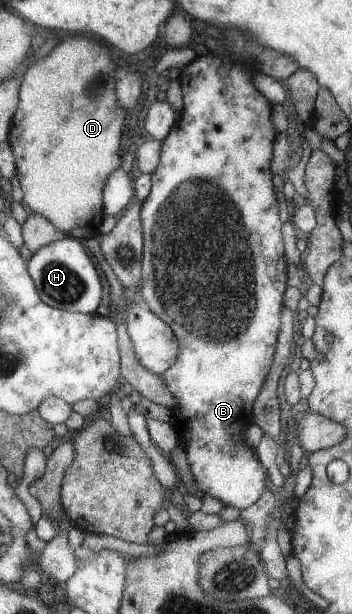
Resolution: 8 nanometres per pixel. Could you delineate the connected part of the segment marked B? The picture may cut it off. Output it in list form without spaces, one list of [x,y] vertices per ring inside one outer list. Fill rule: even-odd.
[[[223,29],[222,52],[210,51],[205,55],[195,56],[189,61],[190,68],[182,71],[177,81],[182,90],[181,117],[173,124],[171,131],[160,141],[160,156],[157,167],[150,173],[150,190],[147,197],[141,203],[141,225],[144,225],[144,260],[141,261],[141,285],[133,294],[140,301],[140,295],[155,295],[155,303],[163,311],[162,318],[176,336],[179,345],[179,353],[176,360],[166,369],[160,378],[170,394],[177,400],[176,408],[172,411],[173,418],[170,426],[178,437],[186,441],[183,451],[190,467],[192,477],[197,482],[197,487],[204,495],[207,493],[221,500],[224,505],[230,505],[235,509],[249,507],[263,491],[263,466],[259,463],[254,450],[244,445],[244,428],[252,423],[252,405],[260,393],[261,383],[266,379],[272,360],[275,357],[276,341],[279,336],[279,311],[283,311],[282,295],[285,291],[285,260],[283,259],[283,241],[281,241],[281,223],[277,217],[277,201],[271,185],[271,170],[269,167],[272,156],[273,139],[275,139],[275,127],[269,119],[271,107],[269,101],[251,85],[251,71],[255,69],[254,57],[261,51],[261,45],[255,45],[255,41],[243,39],[243,33],[239,29]]]

